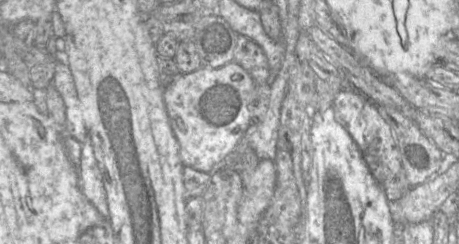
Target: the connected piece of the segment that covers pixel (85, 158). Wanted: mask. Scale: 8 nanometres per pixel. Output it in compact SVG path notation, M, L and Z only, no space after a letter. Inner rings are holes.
M88 133L86 141L82 143L78 173L80 189L85 199L109 221L106 191Z

